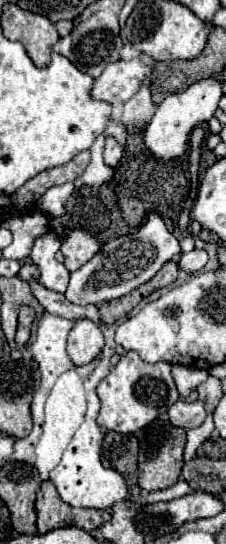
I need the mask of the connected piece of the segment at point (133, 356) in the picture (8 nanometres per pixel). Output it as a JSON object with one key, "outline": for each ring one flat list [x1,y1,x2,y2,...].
{"outline":[[128,351,126,355,120,357,118,365,108,373,106,379,100,381,98,385,98,397,102,401,102,409,100,409,100,415,98,415,98,423,106,429,112,429,112,431,118,431,118,433,134,433,142,427,146,427,148,423,152,423,160,413,166,411,166,401,168,397,172,397,172,403,176,403,180,399,180,393,174,385,174,379,172,379,172,373,170,373,172,365,170,363,164,363,164,361,158,361,158,363,146,363,140,359,140,355,136,351]]}

